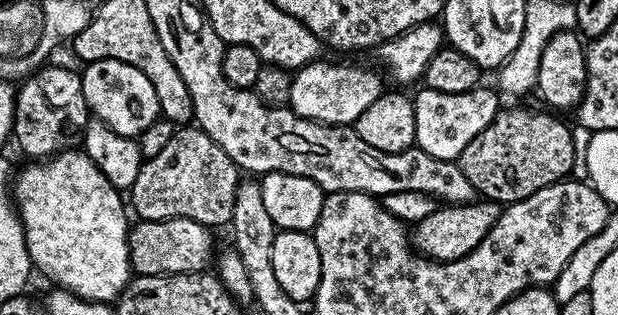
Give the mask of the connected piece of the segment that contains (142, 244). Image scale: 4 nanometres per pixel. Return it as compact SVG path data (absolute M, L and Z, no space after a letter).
M187 218L138 219L129 230L129 266L139 276L170 276L203 272L210 267L213 236L206 225Z

